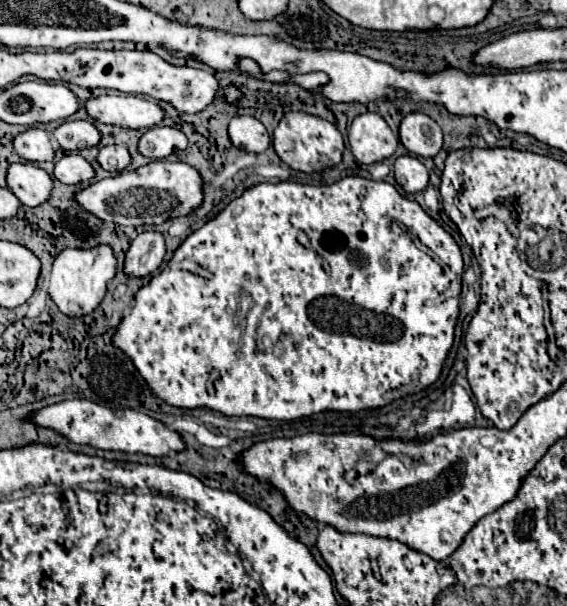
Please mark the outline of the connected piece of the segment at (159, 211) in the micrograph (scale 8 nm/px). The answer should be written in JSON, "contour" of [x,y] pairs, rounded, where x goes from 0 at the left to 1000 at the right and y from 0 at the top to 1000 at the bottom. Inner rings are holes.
{"contour":[[[272,266],[272,269],[261,269],[247,279],[240,279],[240,282],[222,282],[222,285],[212,285],[208,292],[194,292],[194,295],[159,302],[148,315],[134,318],[134,332],[141,332],[141,338],[148,345],[155,345],[159,351],[169,351],[169,358],[176,358],[183,365],[198,365],[205,371],[233,371],[233,375],[240,375],[240,371],[282,371],[296,361],[328,358],[356,338],[356,332],[360,332],[360,295],[356,295],[353,282],[342,279],[332,269]]]}

